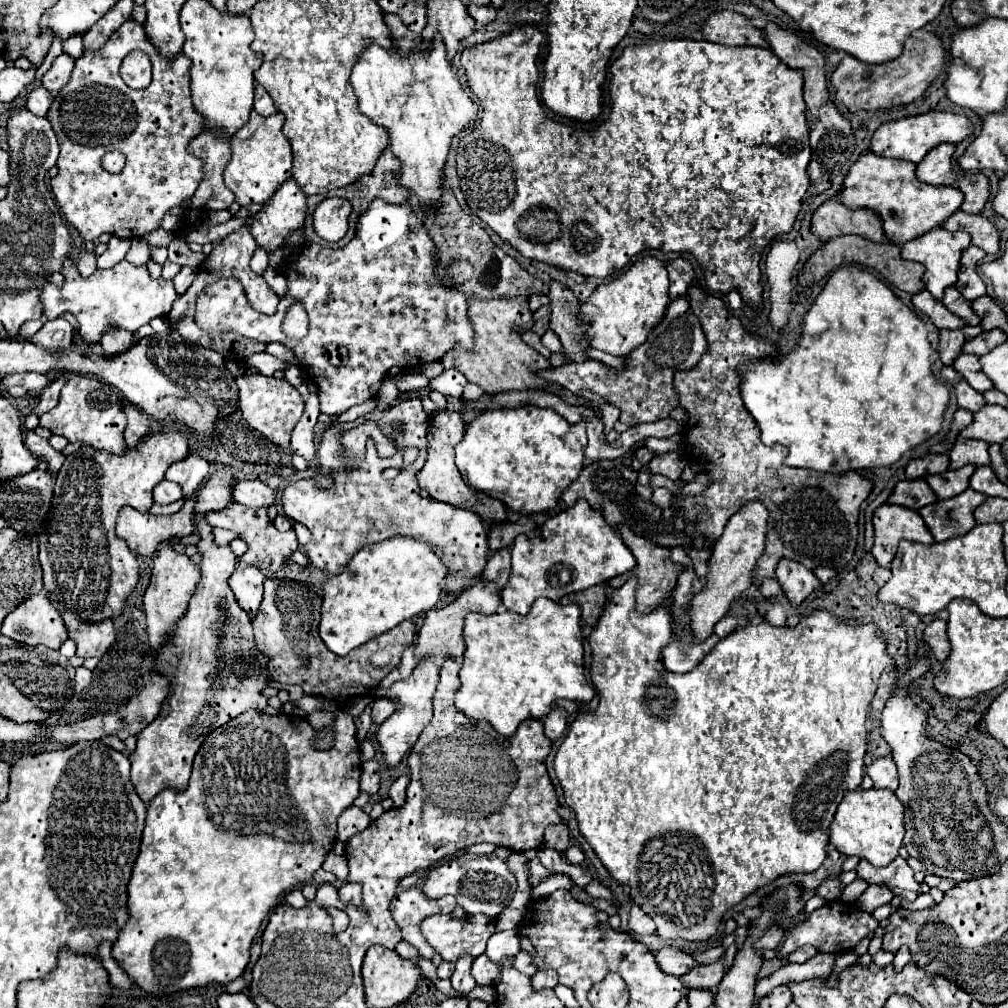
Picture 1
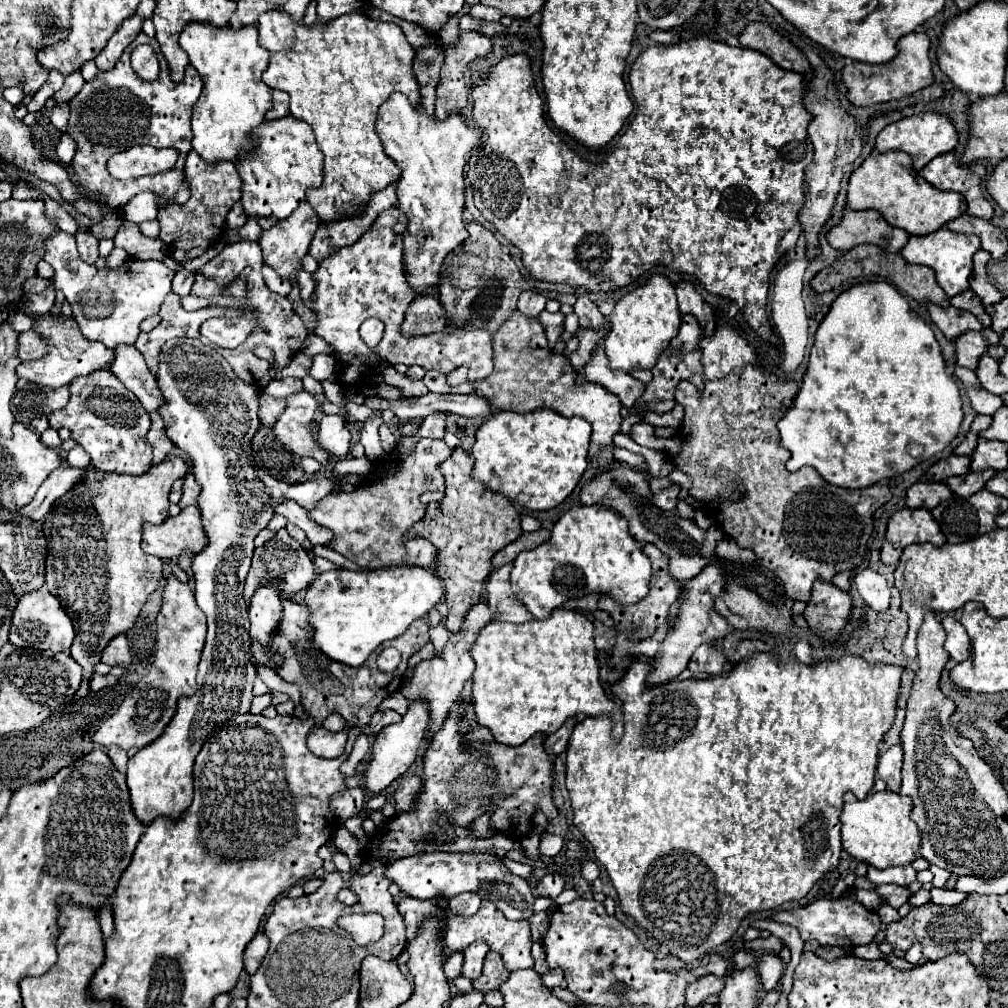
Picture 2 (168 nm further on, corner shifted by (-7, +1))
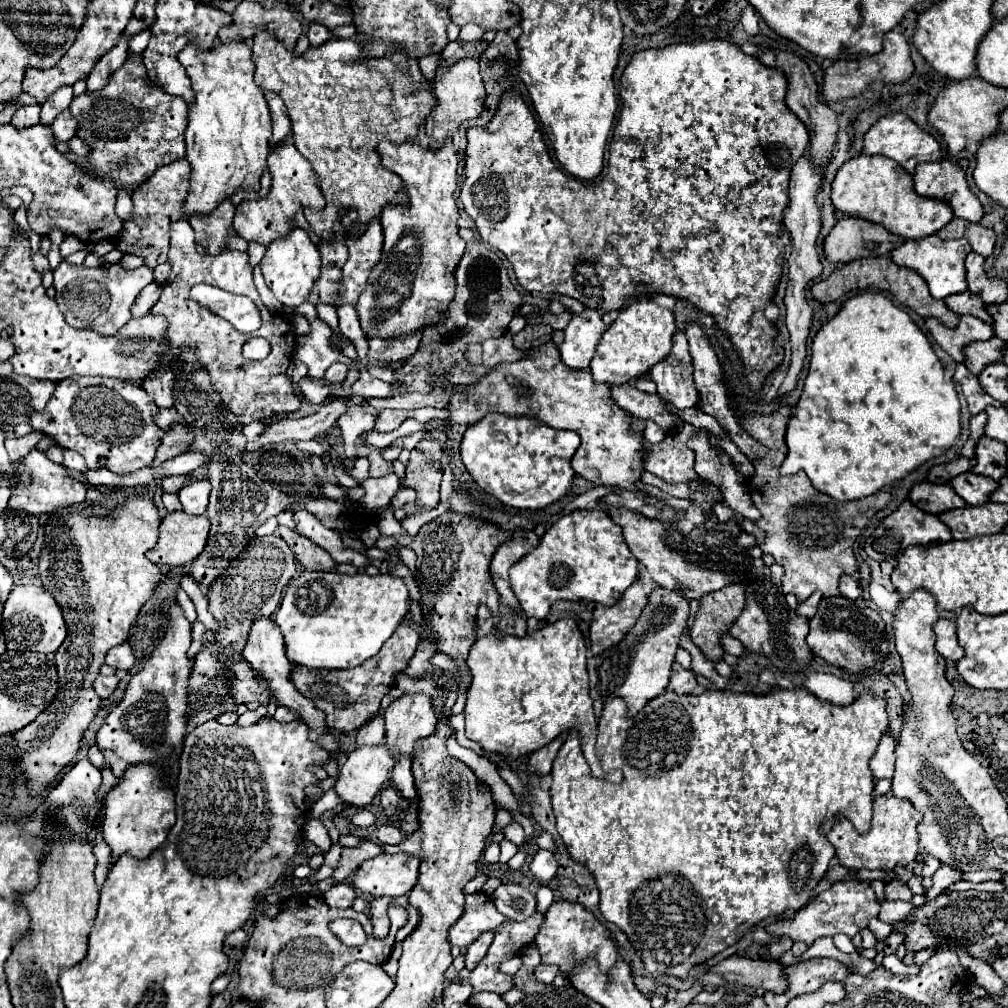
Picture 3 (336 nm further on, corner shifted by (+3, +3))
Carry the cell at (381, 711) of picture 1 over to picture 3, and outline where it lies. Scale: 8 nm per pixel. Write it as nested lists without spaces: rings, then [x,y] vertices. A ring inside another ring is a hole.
[[[378,713],[374,715],[368,723],[364,723],[360,729],[358,729],[358,735],[356,735],[356,743],[358,745],[378,745],[378,743],[384,743],[384,715]]]

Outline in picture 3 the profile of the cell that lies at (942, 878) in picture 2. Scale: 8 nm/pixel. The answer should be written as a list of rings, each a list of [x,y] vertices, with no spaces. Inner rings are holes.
[[[983,869],[982,871],[966,872],[962,874],[962,880],[971,881],[974,883],[983,881],[1001,881],[1004,872],[993,870],[993,869]]]

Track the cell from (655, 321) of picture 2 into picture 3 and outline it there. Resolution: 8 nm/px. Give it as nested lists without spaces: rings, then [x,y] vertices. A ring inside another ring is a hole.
[[[638,297],[632,303],[628,303],[626,307],[622,307],[618,311],[618,317],[612,321],[612,325],[604,331],[600,343],[596,345],[596,353],[592,357],[590,363],[590,371],[596,383],[608,383],[608,385],[622,385],[622,383],[632,383],[634,379],[638,379],[640,375],[648,373],[648,369],[656,363],[662,361],[670,349],[672,349],[672,335],[676,331],[676,323],[674,323],[674,315],[668,307],[658,305],[654,299],[650,297]]]

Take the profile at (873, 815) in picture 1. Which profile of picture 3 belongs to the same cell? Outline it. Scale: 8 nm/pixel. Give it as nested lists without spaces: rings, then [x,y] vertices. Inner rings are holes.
[[[892,795],[874,797],[874,817],[868,833],[858,833],[854,825],[838,815],[836,825],[828,833],[828,841],[836,847],[838,861],[848,869],[892,869],[894,865],[908,865],[918,855],[918,833],[916,825],[920,813],[912,807],[908,799],[898,799]]]

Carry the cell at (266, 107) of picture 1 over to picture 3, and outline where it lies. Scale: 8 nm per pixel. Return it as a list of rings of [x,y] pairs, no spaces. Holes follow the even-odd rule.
[[[268,91],[264,95],[266,95],[268,107],[270,107],[270,113],[272,113],[272,141],[270,141],[270,145],[276,145],[290,133],[290,119],[288,119],[288,113],[286,113],[286,107],[284,107],[280,95],[276,95],[272,91]]]

